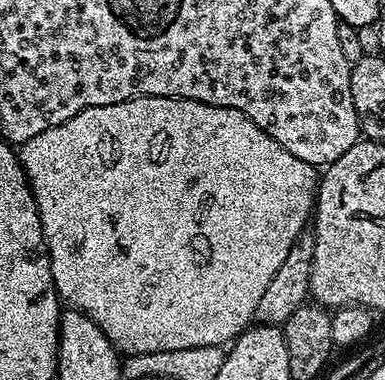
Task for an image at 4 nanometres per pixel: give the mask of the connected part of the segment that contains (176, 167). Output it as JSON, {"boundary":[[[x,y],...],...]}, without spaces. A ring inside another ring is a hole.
{"boundary":[[[141,96],[112,106],[85,108],[80,114],[68,118],[68,122],[52,126],[52,130],[44,130],[44,134],[36,134],[36,138],[28,138],[17,153],[40,214],[59,301],[92,318],[119,353],[126,356],[226,346],[237,340],[239,334],[251,327],[260,297],[268,282],[272,282],[276,270],[280,270],[284,258],[288,258],[288,250],[292,250],[298,237],[307,231],[320,179],[315,165],[304,162],[304,158],[296,158],[296,154],[288,154],[276,138],[264,134],[264,130],[240,110],[195,100],[179,100],[177,96]]]}

